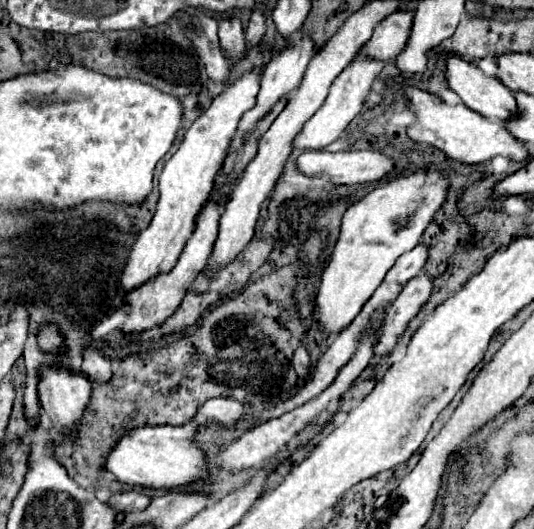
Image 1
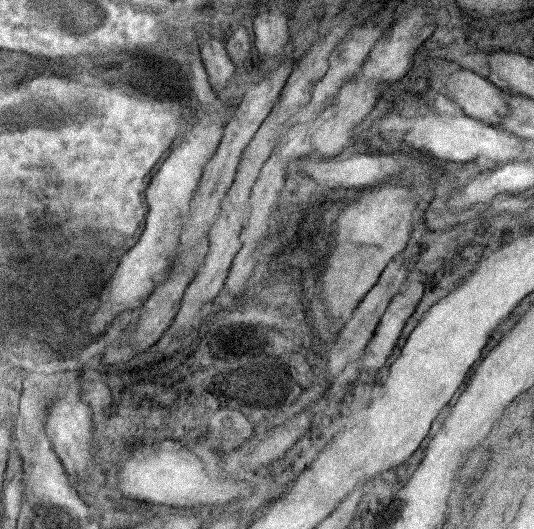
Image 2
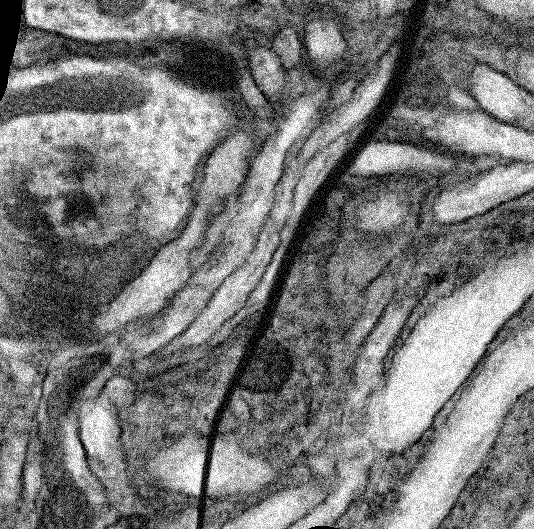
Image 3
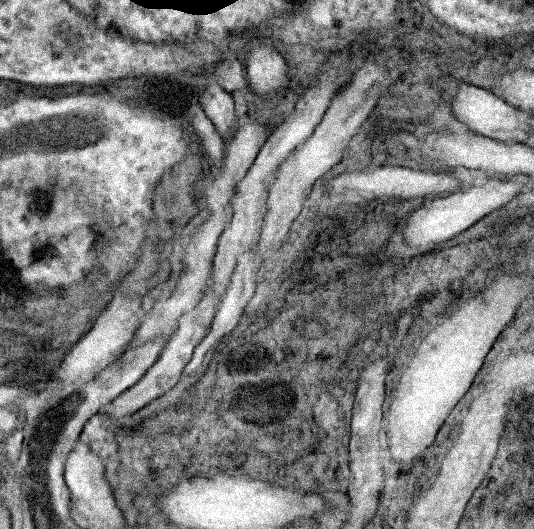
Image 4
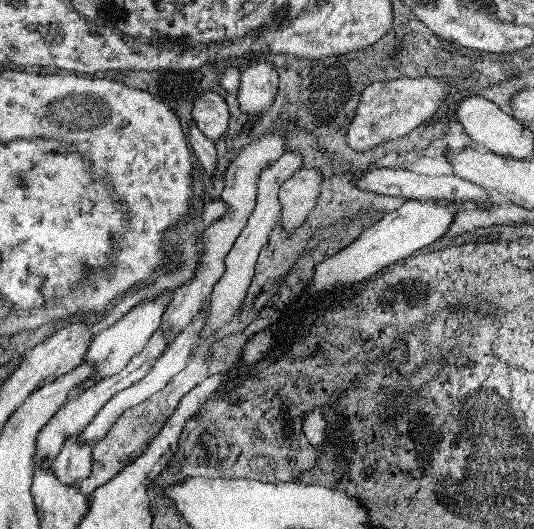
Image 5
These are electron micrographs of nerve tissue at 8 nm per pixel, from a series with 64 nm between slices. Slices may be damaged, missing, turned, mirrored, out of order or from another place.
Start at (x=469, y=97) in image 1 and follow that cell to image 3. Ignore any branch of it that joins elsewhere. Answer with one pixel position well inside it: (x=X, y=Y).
(x=500, y=95)

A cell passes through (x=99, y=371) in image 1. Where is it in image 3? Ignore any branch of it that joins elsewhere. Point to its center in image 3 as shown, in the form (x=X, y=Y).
(x=120, y=391)

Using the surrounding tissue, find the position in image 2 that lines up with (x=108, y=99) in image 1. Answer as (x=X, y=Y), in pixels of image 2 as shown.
(x=92, y=115)

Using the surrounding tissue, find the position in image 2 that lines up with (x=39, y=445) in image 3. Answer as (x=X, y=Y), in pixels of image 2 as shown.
(x=18, y=463)

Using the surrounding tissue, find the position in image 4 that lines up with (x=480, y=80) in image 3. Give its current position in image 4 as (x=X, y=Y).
(x=456, y=95)

